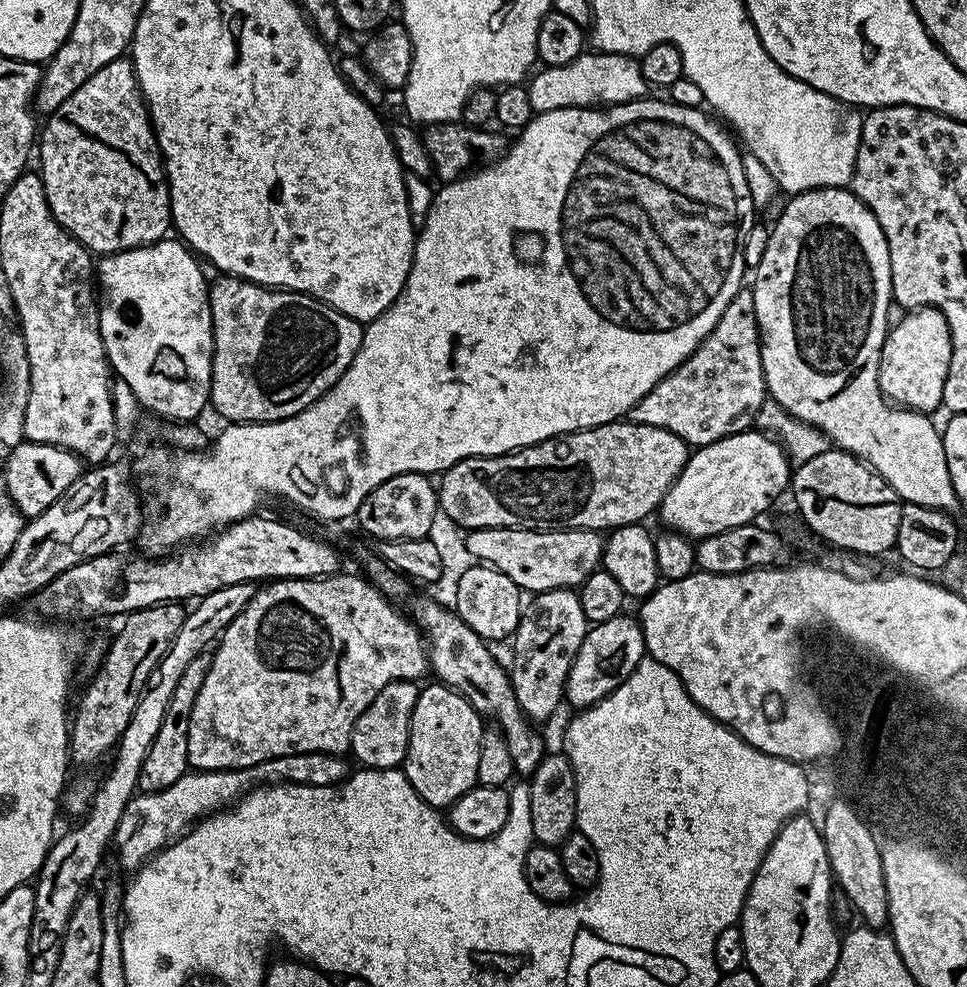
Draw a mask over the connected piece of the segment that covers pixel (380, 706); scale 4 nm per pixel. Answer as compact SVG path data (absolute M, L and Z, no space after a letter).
M391 680L354 722L351 755L356 755L365 768L400 768L408 753L410 718L420 688L410 680Z

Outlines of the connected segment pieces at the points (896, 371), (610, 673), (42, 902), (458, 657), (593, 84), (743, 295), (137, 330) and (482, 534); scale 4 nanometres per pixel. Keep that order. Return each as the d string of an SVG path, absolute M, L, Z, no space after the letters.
M917 306L905 311L897 324L889 327L882 346L878 366L882 394L899 407L910 408L913 412L935 413L935 408L939 409L944 403L942 390L950 370L951 353L950 326L938 308Z
M621 614L610 618L601 624L593 624L589 627L588 632L584 636L582 646L578 650L578 654L574 658L574 662L570 668L570 674L564 683L564 695L567 703L573 704L573 709L583 710L594 706L602 698L606 698L618 685L626 682L626 678L630 678L630 674L638 667L646 658L646 649L644 647L644 632L640 629L639 619L635 615Z
M255 583L222 586L210 594L199 597L184 613L184 621L174 634L174 642L166 650L160 665L146 678L144 689L140 692L138 706L130 714L130 726L122 730L119 742L114 749L116 761L108 768L104 781L97 792L91 793L88 811L79 817L80 824L73 826L69 832L55 837L40 871L34 880L36 889L36 920L53 938L59 937L68 924L74 906L84 895L92 875L100 868L104 850L113 843L118 822L122 822L122 810L138 792L138 774L142 772L142 762L146 762L146 753L150 750L158 729L162 727L162 717L166 715L166 706L170 706L170 697L174 695L176 683L181 680L186 665L200 652L219 641L220 635L246 610L246 606L255 598L258 588Z
M420 596L412 604L410 616L418 625L421 633L426 634L428 663L431 671L436 671L435 679L448 688L462 694L479 712L481 717L495 722L504 733L510 746L510 755L514 757L517 773L531 774L544 761L546 749L544 740L536 733L537 725L525 716L520 709L518 698L512 689L512 677L502 665L496 661L489 645L466 622L462 622L451 607L443 608L436 600L428 596Z
M588 50L566 66L544 66L539 70L541 72L537 71L526 84L530 106L536 114L563 108L625 104L641 95L640 88L644 84L639 63L634 62L633 57L619 56L617 52Z
M744 286L730 306L726 306L722 318L718 318L718 326L714 326L692 357L632 407L630 420L634 424L670 430L690 446L713 444L723 436L749 431L756 423L767 390L756 303L751 287Z
M165 238L147 244L131 248L125 252L113 252L105 255L104 260L98 264L98 307L100 309L100 337L104 343L104 353L108 356L111 371L117 377L126 380L127 385L137 396L137 402L141 409L153 412L156 416L164 416L168 422L192 422L196 415L210 404L212 395L212 315L210 314L210 298L208 297L209 281L204 281L204 272L200 269L201 261L190 251L187 244L176 238Z
M473 528L465 536L468 537L464 544L473 556L473 561L497 568L502 574L506 574L506 578L510 578L510 582L514 582L517 588L528 594L549 592L555 588L579 589L580 584L590 578L590 574L598 571L604 559L605 537L590 528Z

